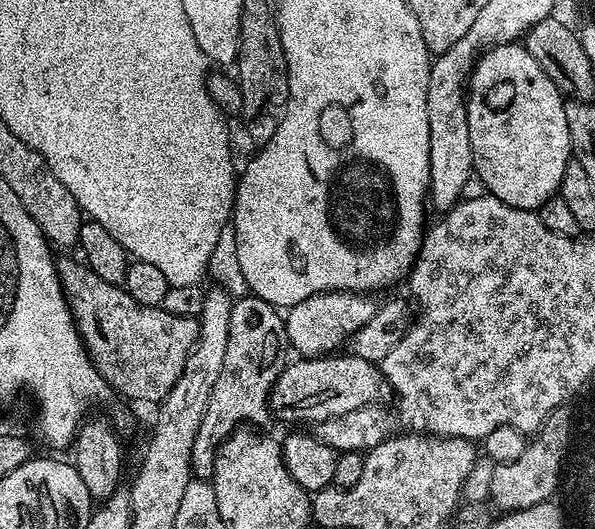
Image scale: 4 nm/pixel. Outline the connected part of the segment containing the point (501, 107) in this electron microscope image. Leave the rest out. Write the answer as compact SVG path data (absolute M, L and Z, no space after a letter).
M514 43L512 45L496 45L493 49L486 49L477 59L477 65L473 69L473 74L469 77L469 88L465 98L467 103L467 127L471 131L471 151L473 152L473 171L476 177L483 179L486 190L492 196L497 197L503 203L507 203L516 209L540 210L543 203L547 203L552 197L558 196L561 184L563 183L563 171L567 171L569 162L573 157L573 144L571 135L567 127L567 111L565 110L566 98L561 90L547 79L547 71L531 59L531 55L526 51L524 44Z

